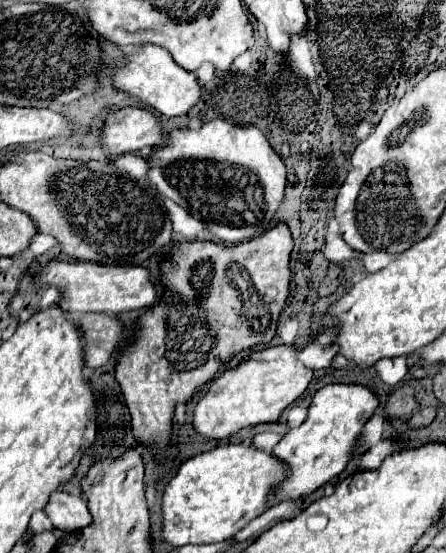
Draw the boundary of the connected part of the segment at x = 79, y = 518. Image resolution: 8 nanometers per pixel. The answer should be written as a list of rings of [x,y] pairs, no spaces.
[[[53,491],[47,507],[43,509],[51,523],[65,531],[77,531],[91,523],[91,513],[87,511],[87,501],[81,495],[71,495],[65,491]]]

